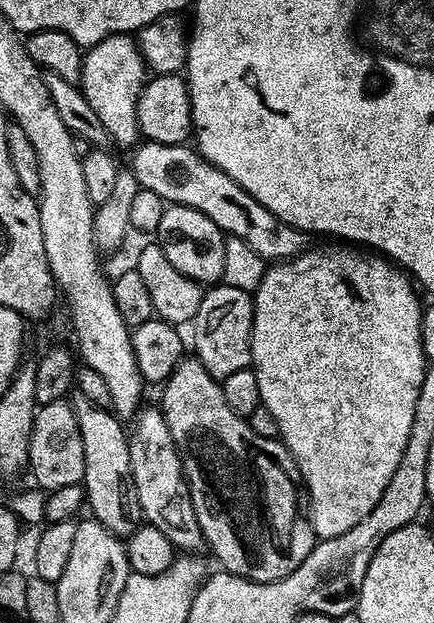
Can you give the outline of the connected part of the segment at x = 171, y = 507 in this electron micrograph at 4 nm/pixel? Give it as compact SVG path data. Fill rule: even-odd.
M143 407L134 417L132 427L128 432L130 461L143 521L156 526L156 530L160 530L160 534L164 534L164 538L168 538L175 549L186 554L197 553L197 548L201 549L204 544L200 522L196 522L196 510L190 501L190 488L186 485L182 459L172 442L172 430L168 430L161 407Z

